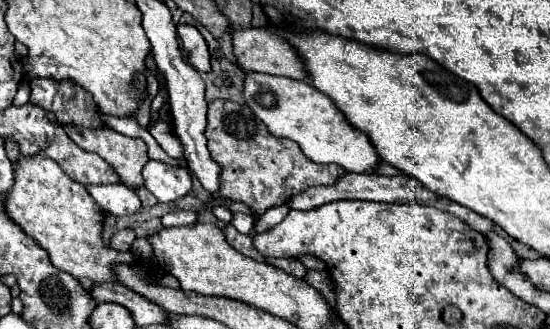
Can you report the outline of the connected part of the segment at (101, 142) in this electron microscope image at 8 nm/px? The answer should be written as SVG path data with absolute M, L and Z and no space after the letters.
M66 124L64 132L88 152L96 152L104 158L116 174L120 174L126 186L142 186L142 166L148 162L146 144L140 138L128 138L118 134L108 126L100 128L78 128L76 124Z

